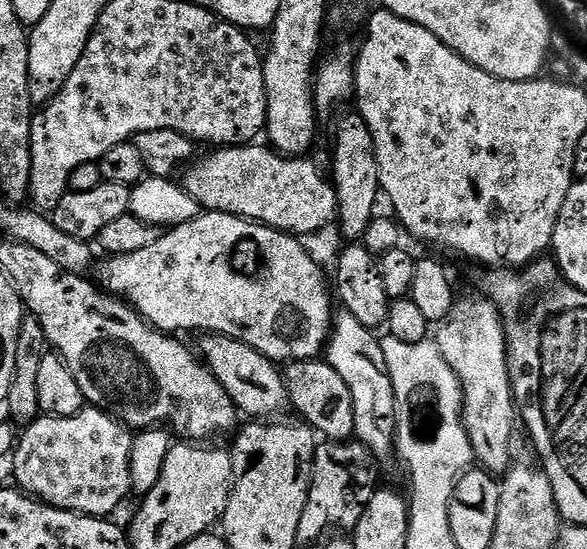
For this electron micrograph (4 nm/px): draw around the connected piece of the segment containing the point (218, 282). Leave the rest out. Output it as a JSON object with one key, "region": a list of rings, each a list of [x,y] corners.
{"region":[[[200,212],[199,216],[191,221],[168,228],[159,236],[157,243],[150,247],[144,247],[142,251],[133,251],[133,255],[121,255],[111,257],[103,265],[102,288],[108,294],[122,299],[143,318],[147,324],[159,330],[160,333],[168,335],[183,335],[190,329],[200,329],[198,332],[203,335],[221,333],[225,337],[231,337],[234,341],[245,343],[261,355],[276,363],[290,363],[293,361],[314,361],[324,352],[325,346],[331,335],[333,324],[333,293],[329,288],[329,277],[323,274],[323,269],[311,258],[311,253],[306,249],[300,238],[290,234],[282,233],[280,229],[270,229],[268,225],[261,225],[258,221],[247,221],[244,217],[234,217],[228,213]]]}

